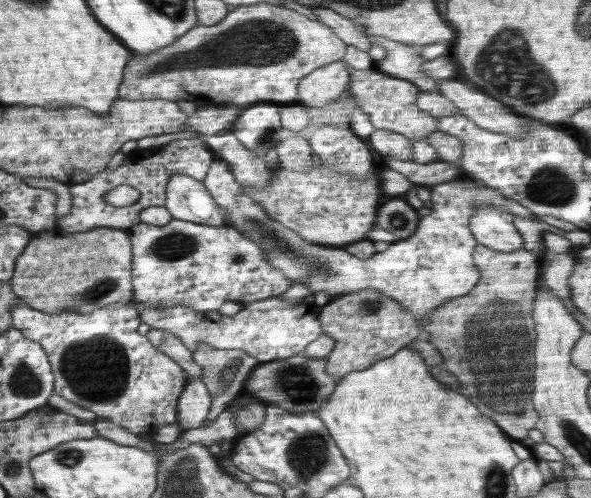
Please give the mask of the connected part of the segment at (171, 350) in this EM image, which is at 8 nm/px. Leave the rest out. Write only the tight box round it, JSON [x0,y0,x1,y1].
[147,328,202,380]

